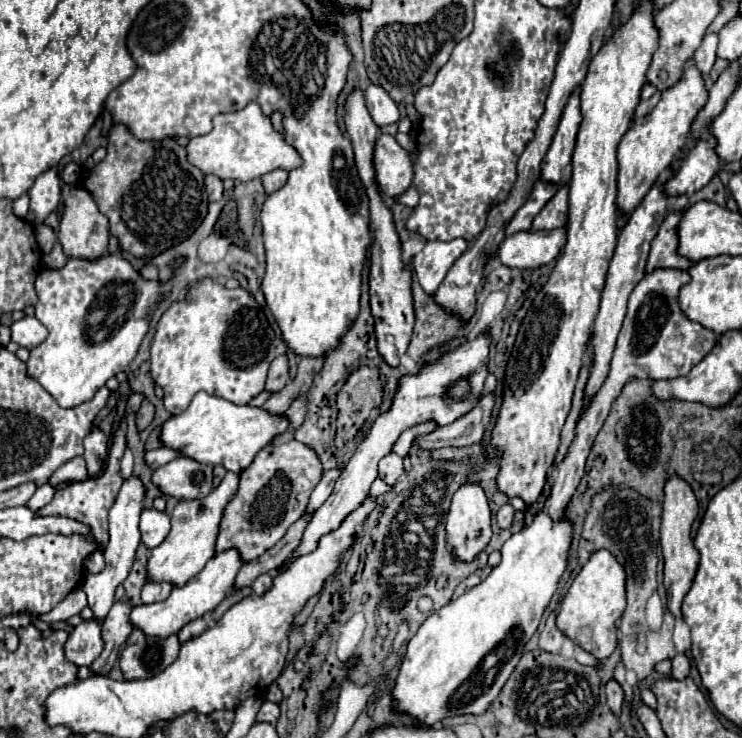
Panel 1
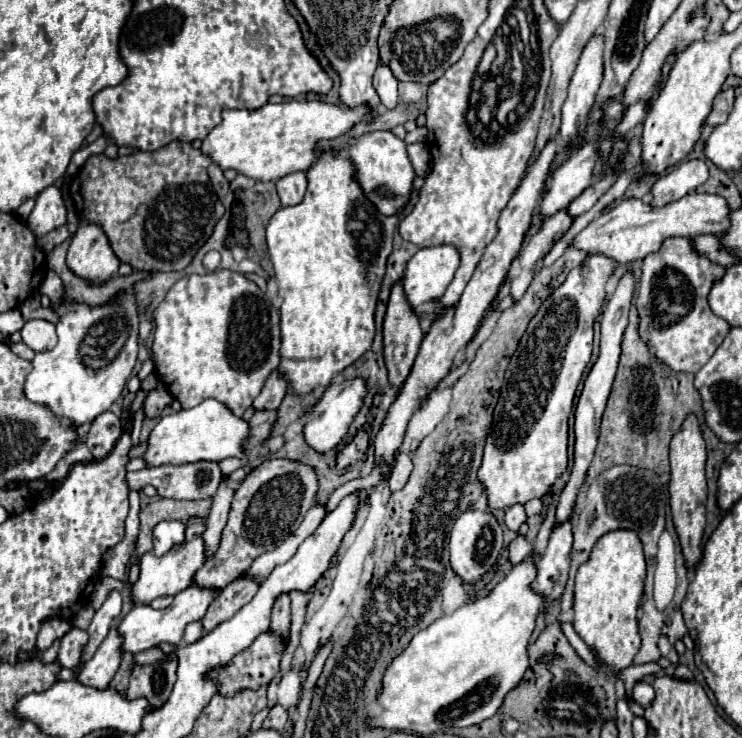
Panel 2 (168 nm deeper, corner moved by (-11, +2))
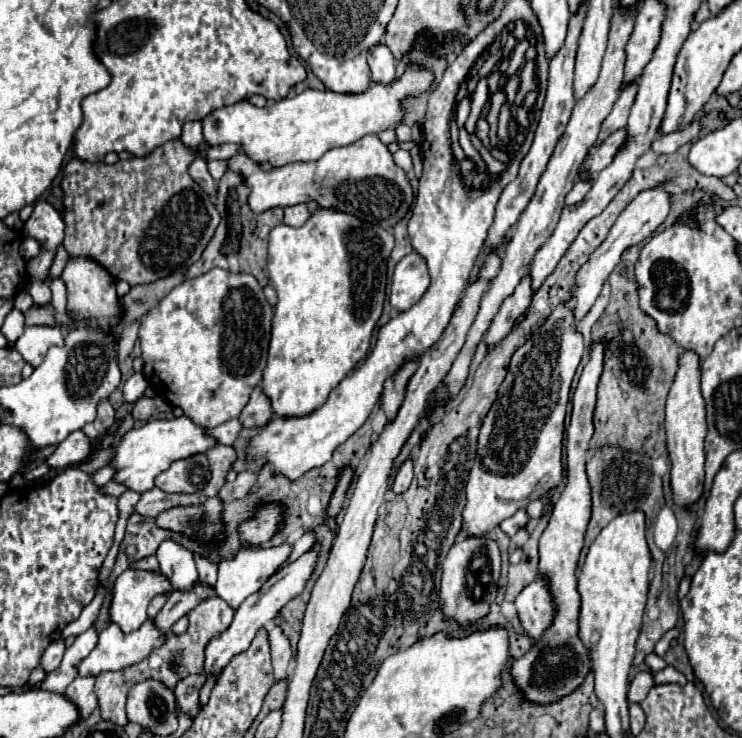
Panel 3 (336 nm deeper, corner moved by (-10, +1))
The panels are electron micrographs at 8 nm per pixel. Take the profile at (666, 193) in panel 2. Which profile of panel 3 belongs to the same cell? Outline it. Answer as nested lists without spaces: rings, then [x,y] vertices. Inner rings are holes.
[[[657,185],[657,187],[653,187],[653,189],[645,189],[645,191],[641,191],[641,193],[625,207],[625,211],[619,215],[617,223],[615,223],[613,229],[609,231],[609,235],[607,235],[607,239],[603,241],[603,245],[589,257],[587,265],[583,265],[583,269],[579,269],[579,273],[577,273],[577,277],[575,277],[577,287],[575,287],[575,291],[573,291],[573,305],[575,305],[575,319],[577,319],[577,321],[583,319],[583,317],[587,315],[587,311],[593,307],[597,295],[601,293],[601,287],[603,287],[607,275],[609,275],[609,273],[615,269],[615,265],[619,263],[621,253],[623,253],[627,247],[631,247],[631,245],[635,245],[635,243],[643,241],[645,237],[649,237],[649,235],[667,219],[669,207],[671,207],[669,197],[671,197],[671,195],[667,193],[667,189],[665,189],[663,185]]]

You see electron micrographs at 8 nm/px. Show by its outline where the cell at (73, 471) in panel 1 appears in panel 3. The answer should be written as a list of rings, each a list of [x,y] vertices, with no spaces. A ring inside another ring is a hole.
[[[83,431],[71,433],[65,441],[59,443],[55,453],[47,459],[47,465],[53,469],[65,469],[69,465],[79,465],[91,457],[91,443]]]

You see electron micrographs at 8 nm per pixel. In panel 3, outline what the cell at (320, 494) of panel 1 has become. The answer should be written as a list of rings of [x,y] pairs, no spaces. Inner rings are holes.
[[[281,543],[275,547],[267,547],[267,549],[243,549],[237,555],[223,559],[219,563],[219,579],[215,583],[215,593],[223,601],[227,601],[233,609],[237,609],[249,595],[259,591],[265,579],[269,579],[289,559],[291,551],[293,551],[291,543]]]

